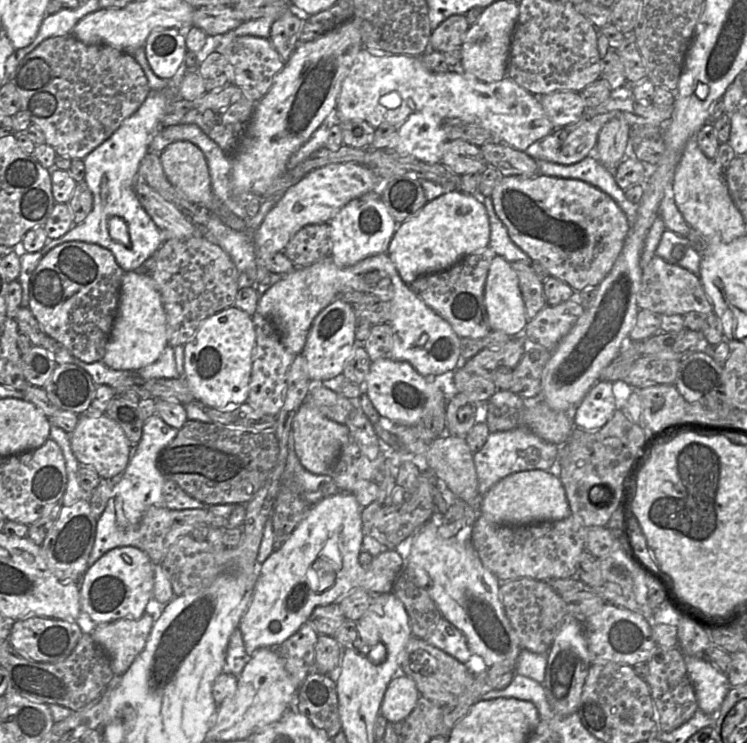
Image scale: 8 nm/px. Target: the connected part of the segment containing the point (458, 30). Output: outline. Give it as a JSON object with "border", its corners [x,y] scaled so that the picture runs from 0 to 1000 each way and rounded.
{"border":[[[622,20],[600,23],[577,42],[576,67],[596,70],[616,63],[628,35]]]}

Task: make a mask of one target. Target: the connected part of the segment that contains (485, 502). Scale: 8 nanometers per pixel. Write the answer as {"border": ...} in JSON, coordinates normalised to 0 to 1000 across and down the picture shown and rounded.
{"border":[[[704,633],[685,637],[659,654],[644,670],[641,690],[665,705],[705,707],[754,700],[764,686],[748,641],[734,633]]]}

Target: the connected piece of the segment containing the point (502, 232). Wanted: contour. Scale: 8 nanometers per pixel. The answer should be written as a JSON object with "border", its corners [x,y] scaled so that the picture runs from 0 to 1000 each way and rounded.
{"border":[[[645,265],[645,272],[656,301],[655,331],[663,342],[671,345],[681,354],[695,351],[711,358],[712,349],[683,322],[679,307],[661,283],[657,265]]]}

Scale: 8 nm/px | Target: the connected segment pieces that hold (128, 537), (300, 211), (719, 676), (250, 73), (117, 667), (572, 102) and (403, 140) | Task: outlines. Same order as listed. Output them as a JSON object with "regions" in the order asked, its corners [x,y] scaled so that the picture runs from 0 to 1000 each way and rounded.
{"regions":[[[[210,556],[191,571],[190,588],[182,602],[175,602],[175,618],[162,645],[150,659],[149,669],[129,707],[129,721],[118,751],[118,762],[124,760],[142,743],[155,736],[181,735],[185,738],[186,711],[194,690],[203,681],[218,681],[217,657],[220,642],[210,630],[213,610],[230,595],[240,577],[226,573]]],[[[448,219],[420,227],[388,250],[357,287],[336,319],[344,336],[345,359],[356,359],[365,343],[379,339],[391,319],[406,306],[439,301],[454,283],[473,268],[506,256],[509,241],[494,225],[478,219]]],[[[917,884],[917,895],[932,933],[934,953],[949,962],[963,958],[979,927],[973,907],[945,886]]],[[[333,47],[315,48],[303,61],[295,58],[290,70],[299,73],[308,86],[309,112],[320,117],[341,139],[360,122],[368,102],[382,85],[359,51]]],[[[193,825],[185,834],[166,832],[127,841],[122,856],[143,878],[154,908],[165,908],[183,882],[193,873],[206,837],[205,829]]],[[[747,122],[719,131],[742,174],[771,166],[786,147],[775,124]]],[[[557,151],[533,170],[530,195],[523,202],[534,210],[584,221],[590,218],[592,198],[597,190],[593,159]]]]}

